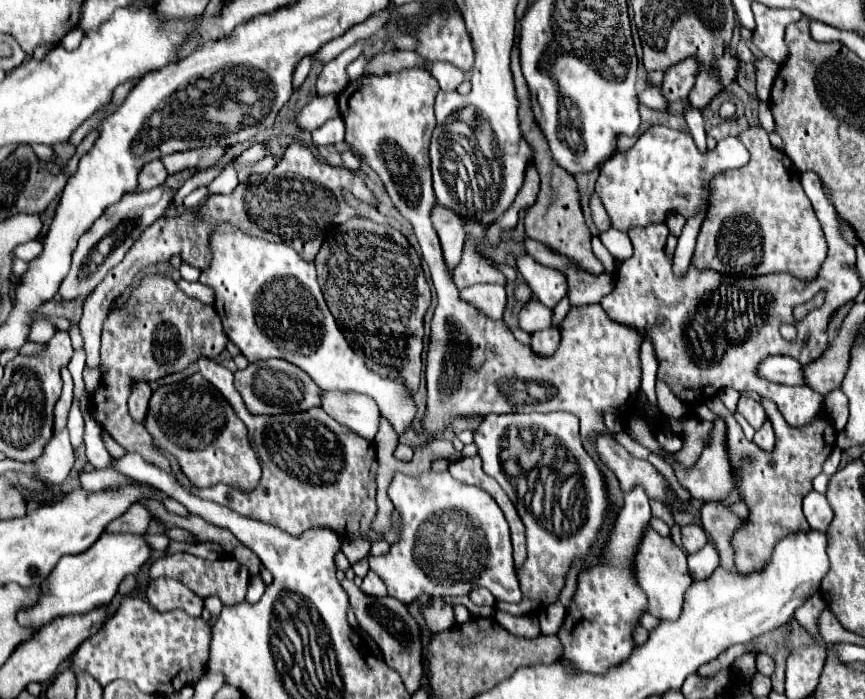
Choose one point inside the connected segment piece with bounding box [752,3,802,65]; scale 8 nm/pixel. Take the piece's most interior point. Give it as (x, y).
(770, 23)

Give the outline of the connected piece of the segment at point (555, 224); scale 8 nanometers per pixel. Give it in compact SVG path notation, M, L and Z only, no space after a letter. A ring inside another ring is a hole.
M516 35L514 39L514 49L511 53L510 69L512 75L514 75L514 83L516 83L516 93L518 93L518 99L520 99L520 127L522 127L522 133L524 137L528 139L530 147L534 147L534 157L536 157L536 169L540 173L540 193L538 193L538 201L526 211L526 235L530 239L536 239L536 241L542 241L542 243L550 243L550 247L554 251L560 251L564 255L568 255L570 259L574 259L576 263L580 263L580 267L584 267L584 271L588 273L602 273L602 265L600 261L594 257L592 253L592 247L590 247L590 241L592 241L592 233L586 225L586 219L582 215L582 207L580 207L580 195L578 195L578 185L574 181L574 177L564 171L554 159L552 159L552 153L550 153L550 147L548 147L548 141L544 137L544 133L540 131L534 115L532 115L532 105L530 105L530 91L528 91L528 85L522 77L522 71L520 71L520 51L518 51L518 43L520 43L520 37Z

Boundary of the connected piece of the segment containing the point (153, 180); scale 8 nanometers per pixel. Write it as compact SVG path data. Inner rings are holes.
M152 161L152 163L146 163L142 167L142 171L138 173L138 185L134 191L150 191L158 185L162 185L166 181L168 173L164 171L164 165L160 161Z

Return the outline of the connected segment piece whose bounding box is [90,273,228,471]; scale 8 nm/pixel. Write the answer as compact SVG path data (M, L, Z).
M168 273L146 275L130 293L126 303L114 307L104 319L100 347L102 381L94 389L94 395L90 393L90 413L94 421L126 451L144 455L144 459L168 471L168 467L164 467L164 459L152 451L150 433L128 415L126 401L132 393L132 385L140 379L150 383L170 373L184 371L200 357L216 359L224 351L226 343L228 337L224 335L220 317L212 305L204 305L202 301L182 293Z

